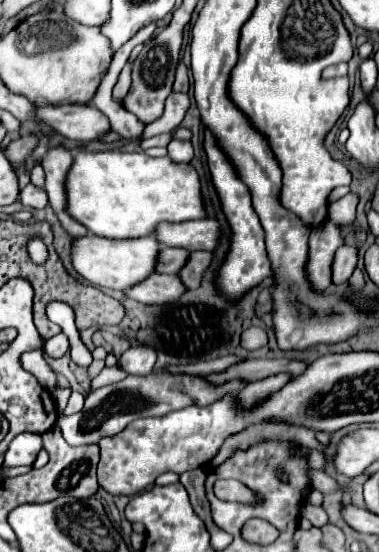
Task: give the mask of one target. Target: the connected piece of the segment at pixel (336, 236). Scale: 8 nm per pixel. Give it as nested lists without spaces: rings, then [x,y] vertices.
[[[326,221],[322,229],[312,229],[308,241],[306,275],[308,275],[308,283],[312,285],[312,289],[316,289],[316,293],[322,293],[332,285],[330,265],[334,251],[342,243],[344,243],[342,231],[332,221]]]

